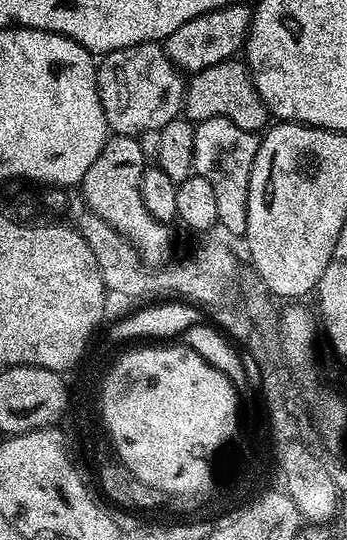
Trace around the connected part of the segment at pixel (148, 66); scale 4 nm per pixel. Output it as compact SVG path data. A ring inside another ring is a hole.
M140 42L104 55L97 68L97 87L106 127L114 135L141 136L144 130L161 131L182 113L187 82L181 77L182 71L173 65L164 45L156 42Z

